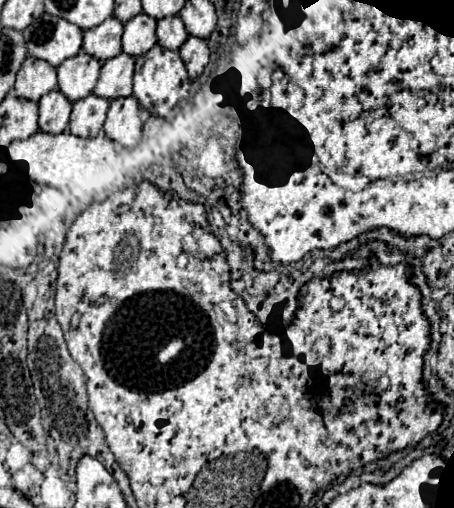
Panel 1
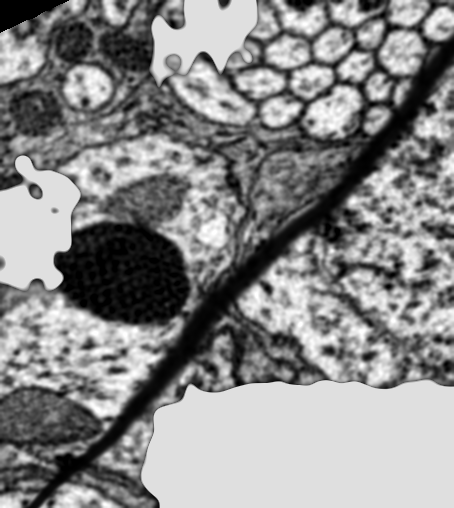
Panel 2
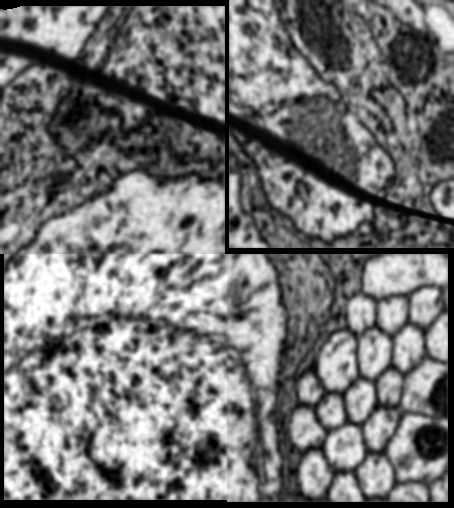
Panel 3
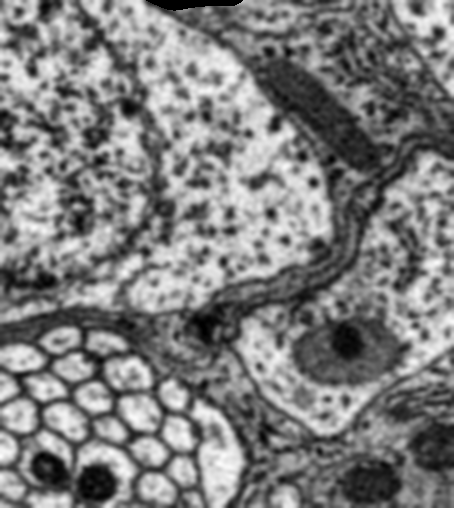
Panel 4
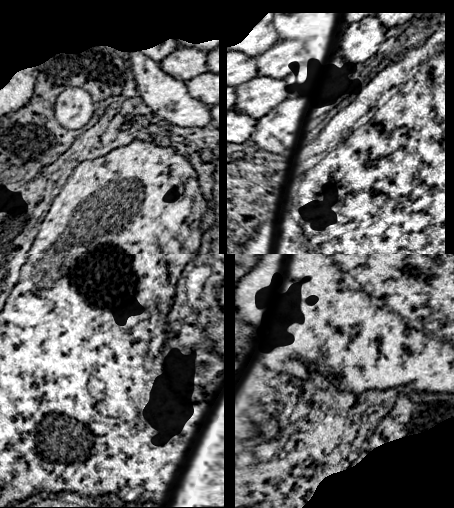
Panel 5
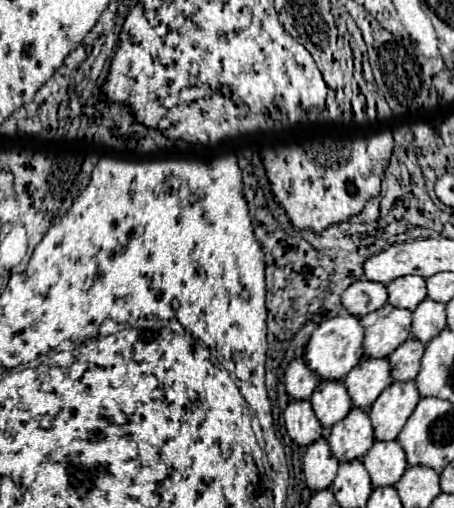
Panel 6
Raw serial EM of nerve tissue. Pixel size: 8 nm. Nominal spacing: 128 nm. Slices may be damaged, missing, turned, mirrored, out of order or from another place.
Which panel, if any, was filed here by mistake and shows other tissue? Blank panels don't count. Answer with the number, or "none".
none

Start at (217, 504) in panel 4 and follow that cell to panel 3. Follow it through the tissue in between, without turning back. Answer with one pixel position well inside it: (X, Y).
(399, 272)

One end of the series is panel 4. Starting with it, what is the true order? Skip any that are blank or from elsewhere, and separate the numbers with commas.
4, 6, 3, 5, 2, 1

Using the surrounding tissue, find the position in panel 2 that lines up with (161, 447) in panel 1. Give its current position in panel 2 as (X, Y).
(31, 350)

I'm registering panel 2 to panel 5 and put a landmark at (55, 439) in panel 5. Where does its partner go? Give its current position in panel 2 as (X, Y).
(26, 415)

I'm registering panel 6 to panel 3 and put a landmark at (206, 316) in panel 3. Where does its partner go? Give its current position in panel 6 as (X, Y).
(195, 319)

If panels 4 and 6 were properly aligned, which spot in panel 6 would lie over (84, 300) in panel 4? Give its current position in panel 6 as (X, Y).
(261, 387)

